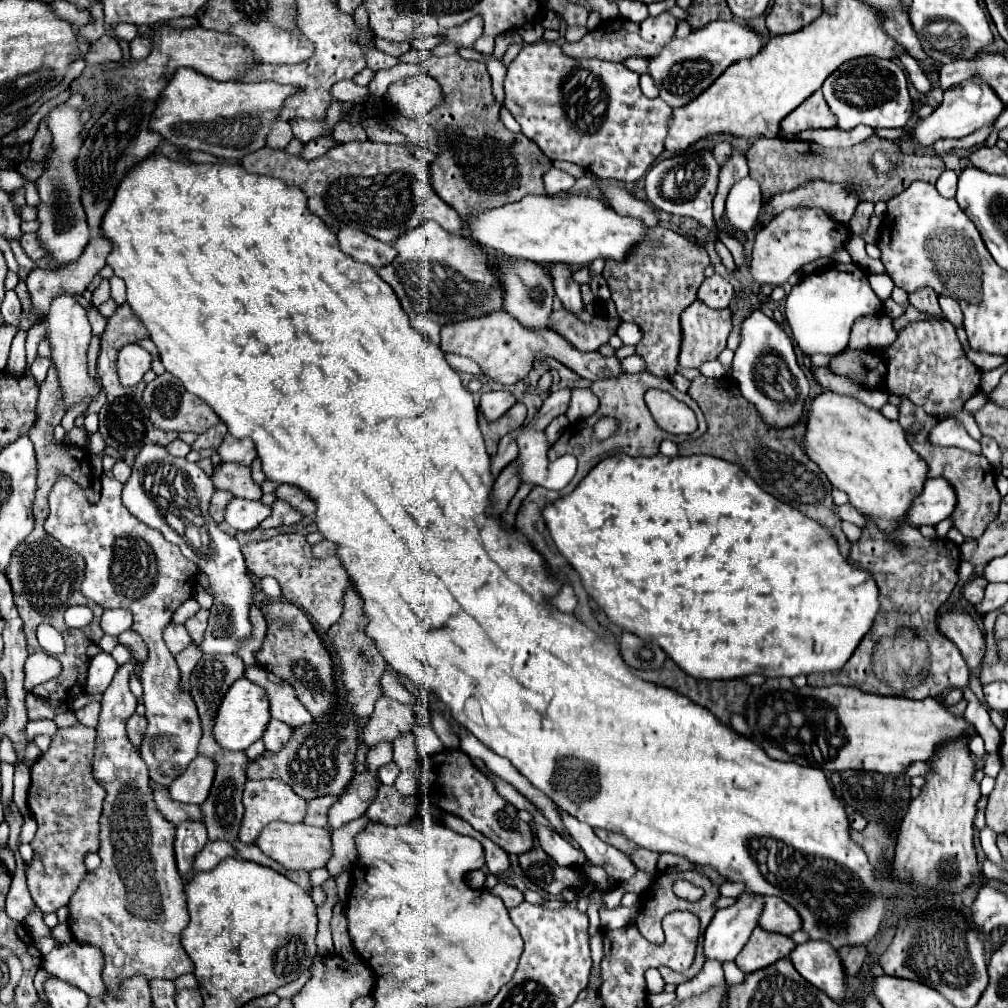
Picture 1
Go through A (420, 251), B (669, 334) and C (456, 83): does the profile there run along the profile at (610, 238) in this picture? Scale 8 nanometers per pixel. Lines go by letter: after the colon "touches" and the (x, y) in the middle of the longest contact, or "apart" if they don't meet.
A: touches (475, 242)
B: touches (629, 256)
C: touches (502, 205)

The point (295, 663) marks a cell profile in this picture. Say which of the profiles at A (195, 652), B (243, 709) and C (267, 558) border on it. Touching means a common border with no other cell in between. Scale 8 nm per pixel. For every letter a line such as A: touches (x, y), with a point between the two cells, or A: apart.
A: apart
B: apart
C: touches (305, 613)

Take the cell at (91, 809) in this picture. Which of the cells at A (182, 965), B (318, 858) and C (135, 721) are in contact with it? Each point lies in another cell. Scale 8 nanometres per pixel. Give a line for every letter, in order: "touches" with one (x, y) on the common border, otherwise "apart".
A: touches (102, 788)
B: apart
C: apart

